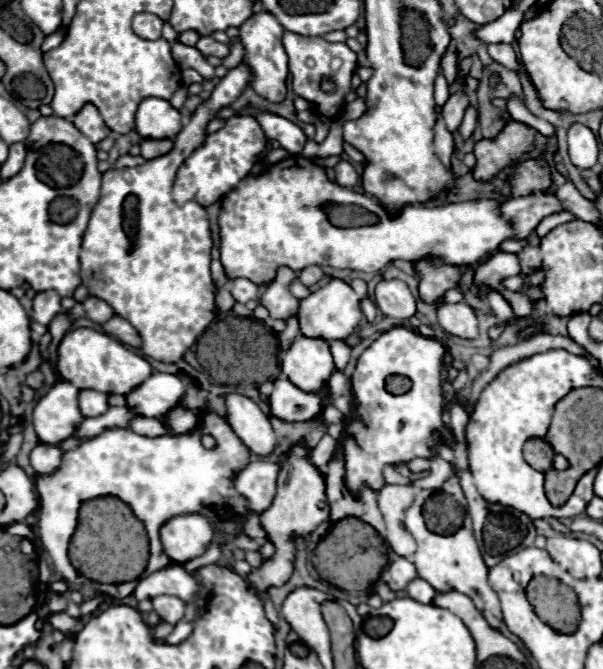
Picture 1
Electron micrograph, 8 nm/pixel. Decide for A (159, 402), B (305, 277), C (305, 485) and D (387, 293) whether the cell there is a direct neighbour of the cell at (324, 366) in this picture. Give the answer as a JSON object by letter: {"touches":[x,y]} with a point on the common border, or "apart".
{"A":"apart","B":"apart","C":"apart","D":"apart"}

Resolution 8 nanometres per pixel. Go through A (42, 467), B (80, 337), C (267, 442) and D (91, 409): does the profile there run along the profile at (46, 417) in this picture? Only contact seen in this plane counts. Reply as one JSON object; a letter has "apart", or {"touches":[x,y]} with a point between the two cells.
{"A":{"touches":[49,443]},"B":{"touches":[70,382]},"C":"apart","D":{"touches":[78,405]}}

